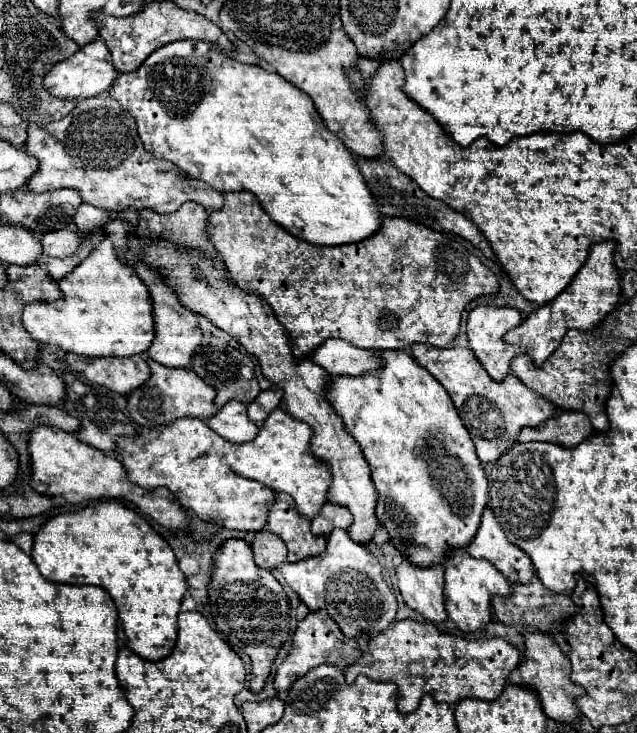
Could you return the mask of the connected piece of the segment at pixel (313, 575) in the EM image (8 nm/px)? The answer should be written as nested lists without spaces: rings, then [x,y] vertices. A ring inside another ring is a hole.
[[[334,530],[332,536],[328,536],[328,546],[320,556],[312,556],[296,564],[288,562],[280,566],[280,570],[288,586],[300,596],[308,610],[326,610],[338,624],[340,632],[348,638],[372,638],[384,632],[384,628],[388,628],[396,618],[398,602],[382,578],[380,562],[366,546],[356,544],[346,530]]]

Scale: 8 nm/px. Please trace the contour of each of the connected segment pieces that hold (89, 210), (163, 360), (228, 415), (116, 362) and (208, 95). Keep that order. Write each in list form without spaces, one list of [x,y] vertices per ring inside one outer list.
[[[82,204],[78,208],[78,212],[74,214],[74,224],[77,225],[78,234],[80,234],[80,240],[84,240],[92,230],[100,228],[108,218],[104,218],[104,212],[102,208],[96,208],[96,206],[88,206],[88,204]]]
[[[126,258],[126,264],[132,266],[136,270],[136,274],[142,278],[142,282],[148,286],[150,290],[150,298],[154,302],[154,320],[156,320],[156,338],[148,350],[148,356],[164,366],[172,366],[172,368],[188,368],[192,364],[192,356],[196,354],[196,348],[202,344],[202,332],[198,328],[198,320],[196,314],[186,310],[176,294],[166,286],[164,280],[160,280],[160,276],[156,276],[156,270],[146,266],[144,262],[140,262],[140,258]]]
[[[236,400],[224,404],[218,410],[218,414],[212,416],[212,420],[206,420],[206,424],[222,438],[230,442],[240,442],[240,444],[254,440],[256,432],[260,432],[260,428],[248,420],[246,404]]]
[[[66,354],[64,362],[72,372],[86,378],[88,382],[106,386],[116,394],[128,394],[140,388],[148,380],[148,364],[142,356],[130,358],[86,358],[76,354]]]
[[[176,40],[176,42],[166,44],[166,46],[158,48],[156,52],[152,52],[152,56],[148,56],[148,60],[144,60],[144,64],[136,72],[120,74],[118,80],[114,82],[114,86],[110,88],[110,96],[114,100],[118,100],[122,104],[122,108],[126,108],[136,118],[138,134],[140,134],[140,138],[144,142],[144,148],[148,152],[152,152],[156,158],[164,158],[164,160],[176,164],[186,174],[190,174],[192,178],[204,180],[206,184],[210,184],[218,192],[224,192],[224,194],[226,192],[236,192],[236,190],[238,192],[242,192],[242,190],[252,192],[260,200],[260,204],[268,212],[268,216],[272,216],[272,220],[276,224],[286,228],[298,240],[318,244],[318,246],[342,246],[342,244],[362,242],[362,240],[374,236],[376,230],[380,230],[380,224],[382,224],[380,218],[382,216],[376,208],[374,196],[370,194],[370,190],[368,190],[368,186],[366,186],[360,170],[358,170],[356,158],[352,156],[352,152],[342,144],[342,140],[334,132],[328,132],[328,128],[322,122],[320,114],[316,112],[310,96],[306,92],[298,90],[296,86],[292,86],[288,80],[284,80],[276,72],[268,72],[262,66],[250,66],[250,64],[242,64],[242,62],[236,62],[232,58],[226,58],[212,44],[204,44],[200,40]]]

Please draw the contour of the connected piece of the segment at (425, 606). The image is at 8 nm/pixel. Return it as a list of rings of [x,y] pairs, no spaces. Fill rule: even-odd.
[[[406,560],[398,566],[398,590],[408,608],[422,614],[434,624],[448,620],[444,610],[444,568],[420,568]]]

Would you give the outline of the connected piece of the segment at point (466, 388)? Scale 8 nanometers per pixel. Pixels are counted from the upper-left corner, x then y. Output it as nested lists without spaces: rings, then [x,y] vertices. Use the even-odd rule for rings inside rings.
[[[414,344],[412,356],[450,394],[464,426],[476,444],[476,454],[482,464],[494,464],[500,460],[500,456],[516,444],[522,428],[540,426],[558,412],[552,402],[526,388],[514,374],[508,374],[504,382],[492,380],[482,364],[478,364],[470,348],[434,348],[426,344]]]

